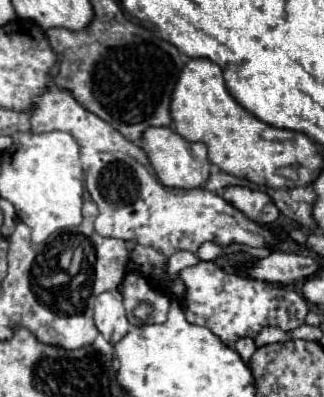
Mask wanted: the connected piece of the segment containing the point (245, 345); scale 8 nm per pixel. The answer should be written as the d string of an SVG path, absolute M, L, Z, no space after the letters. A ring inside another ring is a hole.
M238 339L238 343L234 343L232 347L234 347L234 351L240 353L240 357L242 357L244 363L248 363L248 359L252 357L252 353L256 349L256 345L254 345L252 339Z

